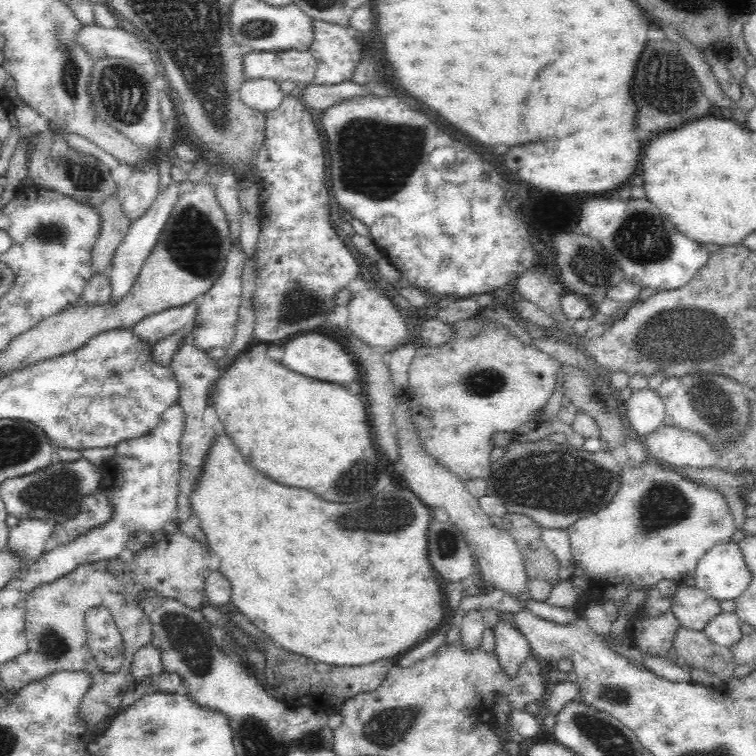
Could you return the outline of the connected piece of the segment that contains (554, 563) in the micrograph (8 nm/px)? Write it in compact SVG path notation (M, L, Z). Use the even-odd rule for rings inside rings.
M510 513L502 518L501 528L514 538L523 557L526 573L530 580L544 580L554 586L559 581L560 564L542 540L542 525L532 517Z

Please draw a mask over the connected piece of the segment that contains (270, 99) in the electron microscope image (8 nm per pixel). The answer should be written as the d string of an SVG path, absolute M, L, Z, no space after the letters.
M271 78L246 79L241 85L240 95L241 100L246 103L246 105L258 109L260 112L265 110L274 110L274 108L280 106L280 103L282 103L282 100L286 96L286 94L280 90L279 82Z

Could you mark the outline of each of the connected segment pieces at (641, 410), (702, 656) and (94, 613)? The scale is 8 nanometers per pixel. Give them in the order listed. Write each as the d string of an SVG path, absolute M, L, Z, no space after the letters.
M647 386L633 390L626 405L628 421L641 440L663 423L665 406L657 390Z
M681 627L674 638L674 648L681 663L711 673L718 681L734 675L736 664L730 648L712 642L704 631Z
M104 606L90 608L85 615L87 643L98 667L115 674L124 660L123 644L112 614Z

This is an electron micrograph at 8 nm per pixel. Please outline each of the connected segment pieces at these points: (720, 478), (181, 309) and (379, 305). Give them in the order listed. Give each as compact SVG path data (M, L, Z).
M680 468L680 473L694 482L716 488L716 490L720 491L734 515L737 528L742 529L746 518L744 516L745 505L741 498L743 492L742 477L738 477L737 474L733 473L723 473L718 469L698 470Z
M197 299L188 302L182 306L175 306L160 312L145 316L138 324L134 324L132 329L137 336L140 336L147 342L156 344L162 338L170 336L172 332L189 325L194 324L200 305Z
M364 290L354 292L352 300L348 302L347 308L349 316L347 328L354 332L354 336L362 340L371 349L396 350L398 347L407 345L408 342L408 322L404 320L400 307L376 290Z

